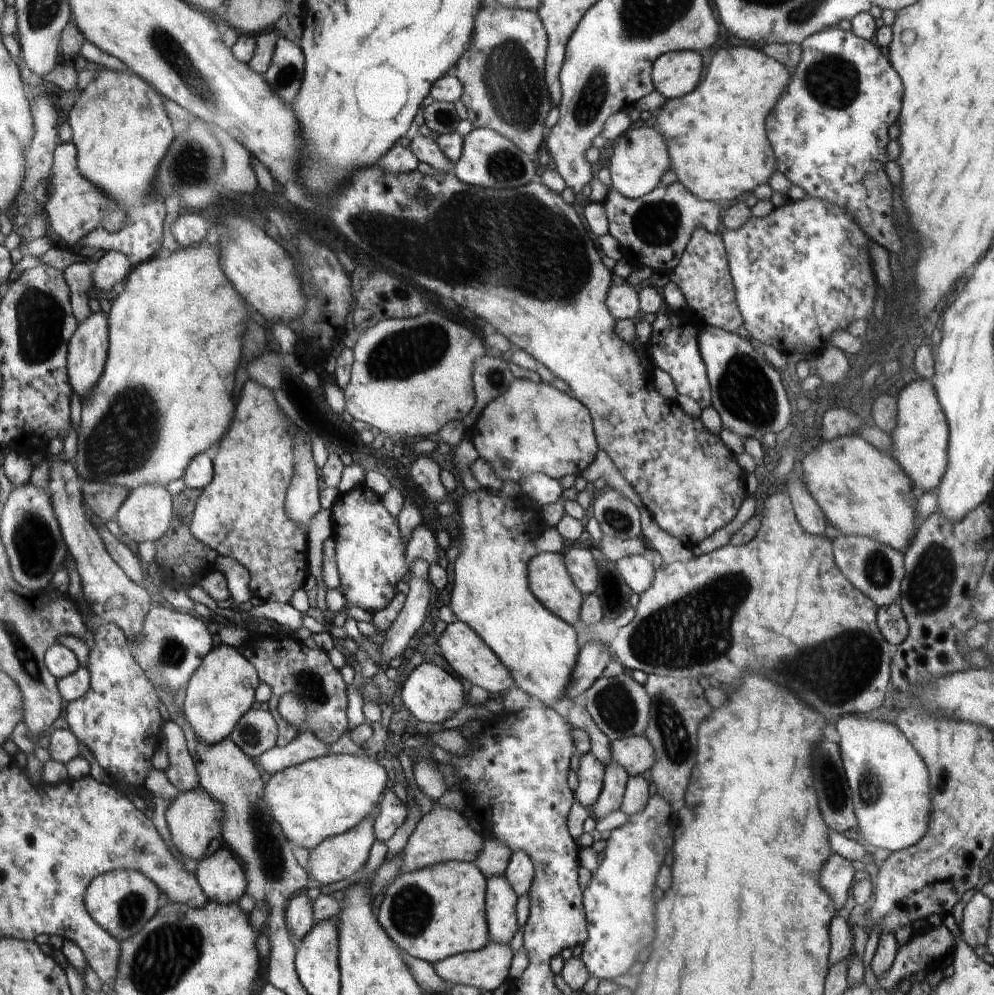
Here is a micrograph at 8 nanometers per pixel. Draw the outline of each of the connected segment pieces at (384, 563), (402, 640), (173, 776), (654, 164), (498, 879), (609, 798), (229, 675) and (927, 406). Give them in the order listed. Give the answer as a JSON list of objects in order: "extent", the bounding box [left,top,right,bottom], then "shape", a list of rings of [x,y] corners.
[{"extent":[331,485,408,614],"shape":[[[366,485],[354,487],[351,491],[341,494],[331,509],[331,539],[335,544],[335,561],[339,572],[339,590],[345,596],[349,607],[362,608],[370,614],[386,608],[396,594],[396,584],[408,572],[406,558],[407,542],[401,537],[400,524],[383,505],[381,496]]]},{"extent":[380,559,430,668],"shape":[[[416,559],[410,567],[409,593],[404,608],[392,627],[383,632],[385,641],[380,645],[388,668],[390,660],[403,653],[408,643],[414,641],[414,633],[424,624],[430,602],[429,561]]]},{"extent":[164,720,200,794],"shape":[[[169,720],[166,721],[164,734],[169,752],[169,767],[165,771],[168,780],[180,794],[194,790],[200,786],[200,774],[197,772],[196,759],[188,750],[183,728]]]},{"extent":[607,126,672,199],"shape":[[[640,126],[624,131],[624,134],[618,137],[614,152],[610,156],[607,169],[611,174],[611,186],[631,199],[637,199],[652,192],[658,187],[662,174],[672,168],[669,146],[665,137],[652,126]]]},{"extent":[486,873,516,942],"shape":[[[504,873],[486,877],[486,916],[494,942],[510,942],[516,934],[516,893]]]},{"extent":[589,757,629,818],"shape":[[[612,757],[605,765],[604,786],[601,796],[596,804],[590,807],[589,811],[596,818],[605,816],[618,810],[623,802],[625,792],[625,784],[629,779],[629,774],[618,761]]]},{"extent":[183,643,260,743],"shape":[[[220,643],[206,656],[200,667],[190,678],[183,713],[190,726],[207,743],[218,743],[234,732],[238,722],[246,715],[246,710],[254,704],[254,692],[258,688],[260,675],[254,665],[240,654],[238,648]]]},{"extent":[892,377,950,494],"shape":[[[918,377],[908,380],[897,399],[897,427],[893,438],[892,458],[898,461],[918,494],[935,491],[948,466],[950,429],[940,406],[933,383]]]}]

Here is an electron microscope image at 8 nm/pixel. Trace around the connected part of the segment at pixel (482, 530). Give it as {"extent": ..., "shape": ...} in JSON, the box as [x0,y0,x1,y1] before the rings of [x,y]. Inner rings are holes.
{"extent":[447,487,581,707],"shape":[[[483,487],[472,492],[466,491],[456,502],[460,515],[461,543],[458,545],[459,554],[454,565],[452,593],[447,606],[454,613],[456,620],[469,624],[497,653],[512,673],[518,688],[534,695],[547,707],[556,706],[562,699],[567,700],[581,649],[573,626],[551,613],[529,588],[529,560],[538,554],[533,540],[549,526],[542,515],[542,506],[522,492],[515,497],[508,497],[500,490]]]}

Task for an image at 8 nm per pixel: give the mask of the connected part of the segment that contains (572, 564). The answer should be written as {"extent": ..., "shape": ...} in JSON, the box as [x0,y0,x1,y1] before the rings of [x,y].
{"extent":[562,546,598,594],"shape":[[[575,546],[562,555],[565,556],[566,564],[569,567],[569,575],[582,594],[594,593],[598,586],[598,573],[596,561],[589,549],[586,550],[583,546],[576,548]]]}

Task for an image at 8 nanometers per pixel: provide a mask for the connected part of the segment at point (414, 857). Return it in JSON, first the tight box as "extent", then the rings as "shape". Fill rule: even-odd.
{"extent":[400,801,482,873],"shape":[[[438,801],[433,802],[432,809],[421,816],[420,822],[417,822],[402,850],[403,866],[400,868],[401,873],[416,871],[420,867],[449,861],[473,863],[481,854],[482,838],[478,832],[474,832],[468,826],[466,819],[463,814],[458,814],[458,810],[450,809]]]}

